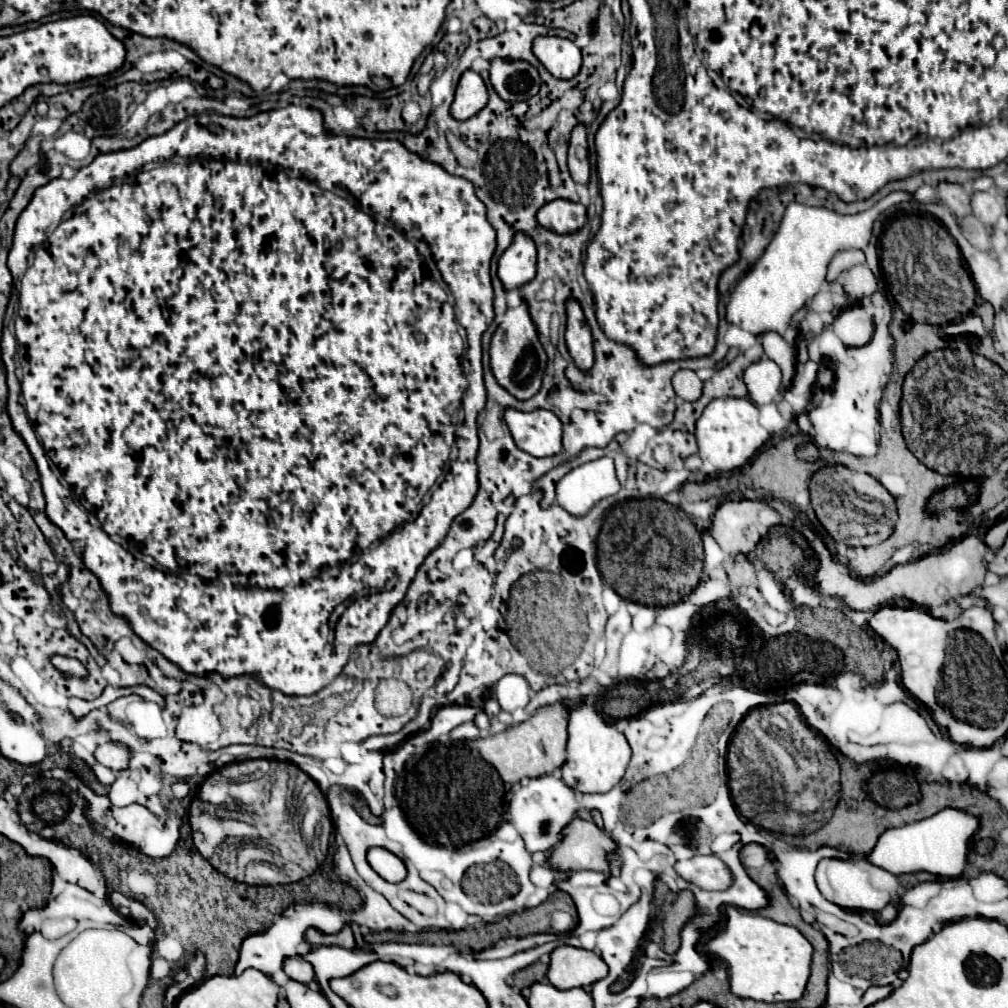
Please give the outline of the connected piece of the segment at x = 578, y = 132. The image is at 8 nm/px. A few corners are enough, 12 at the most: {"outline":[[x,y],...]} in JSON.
{"outline":[[587,129],[571,131],[569,171],[575,183],[589,183]]}

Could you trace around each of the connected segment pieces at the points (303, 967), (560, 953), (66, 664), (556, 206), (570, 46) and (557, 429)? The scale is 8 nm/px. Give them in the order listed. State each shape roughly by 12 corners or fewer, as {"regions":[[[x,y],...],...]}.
{"regions":[[[301,955],[287,957],[283,969],[299,983],[313,981],[313,967]],[[557,947],[549,981],[559,989],[593,985],[607,975],[595,951]],[[55,655],[51,657],[61,673],[87,675],[77,659]],[[553,199],[537,221],[555,233],[583,227],[585,207]],[[537,37],[533,53],[557,79],[581,69],[569,39]],[[505,409],[519,449],[549,457],[563,451],[553,411]]]}

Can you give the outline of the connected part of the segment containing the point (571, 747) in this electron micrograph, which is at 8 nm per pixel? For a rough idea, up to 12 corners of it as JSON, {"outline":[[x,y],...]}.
{"outline":[[585,701],[569,711],[563,781],[605,793],[625,773],[625,735]]}

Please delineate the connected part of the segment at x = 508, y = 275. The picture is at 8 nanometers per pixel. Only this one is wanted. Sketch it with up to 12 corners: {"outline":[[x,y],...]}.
{"outline":[[521,231],[499,259],[497,275],[511,291],[535,277],[537,251]]}

